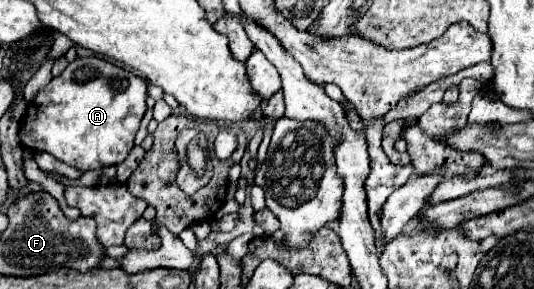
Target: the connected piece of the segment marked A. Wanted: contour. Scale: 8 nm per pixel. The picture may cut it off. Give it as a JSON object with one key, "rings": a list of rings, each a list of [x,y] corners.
{"rings":[[[96,56],[76,58],[30,102],[20,122],[20,142],[38,152],[50,152],[80,172],[120,164],[134,146],[134,136],[146,114],[146,98],[148,82],[144,78]]]}

